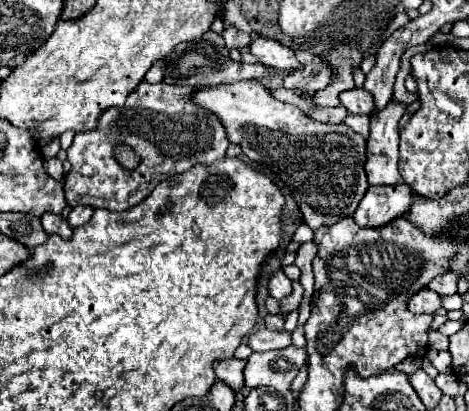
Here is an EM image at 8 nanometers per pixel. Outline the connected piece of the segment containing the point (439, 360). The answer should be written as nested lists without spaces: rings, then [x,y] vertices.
[[[429,350],[427,352],[427,358],[431,360],[431,364],[439,370],[439,372],[451,372],[451,356],[445,352],[435,352],[435,350]]]

